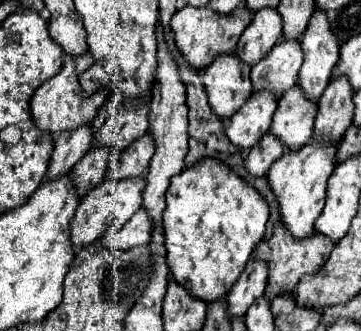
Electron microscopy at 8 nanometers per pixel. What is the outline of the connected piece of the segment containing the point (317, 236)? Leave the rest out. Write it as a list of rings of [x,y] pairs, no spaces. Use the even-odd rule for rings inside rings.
[[[277,223],[277,227],[273,229],[271,239],[257,245],[257,249],[251,255],[253,259],[265,261],[267,267],[269,267],[269,277],[267,277],[267,287],[265,287],[267,299],[273,301],[279,295],[293,293],[293,289],[297,287],[297,283],[299,283],[299,279],[303,275],[311,275],[311,273],[315,273],[315,271],[319,271],[323,267],[323,263],[327,261],[331,249],[333,249],[333,243],[327,237],[323,237],[321,233],[317,233],[317,231],[311,237],[297,241],[297,239],[293,239],[289,235],[289,231],[283,225]]]

